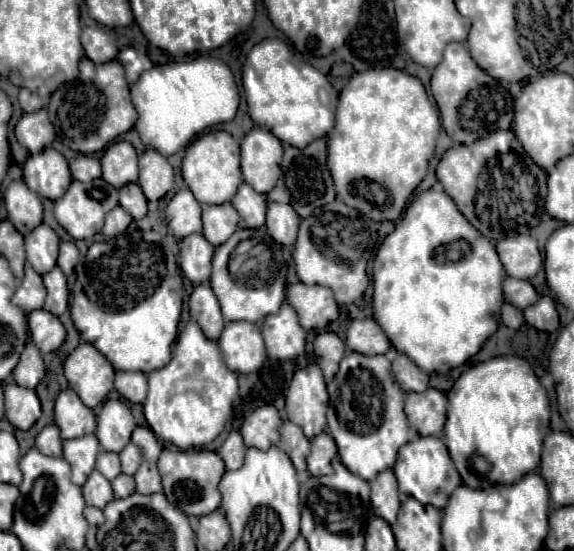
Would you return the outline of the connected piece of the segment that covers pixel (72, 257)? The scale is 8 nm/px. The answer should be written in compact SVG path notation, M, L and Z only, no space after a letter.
M61 242L57 266L63 270L63 274L69 276L75 270L77 262L79 262L79 250L77 250L77 246L73 242Z

